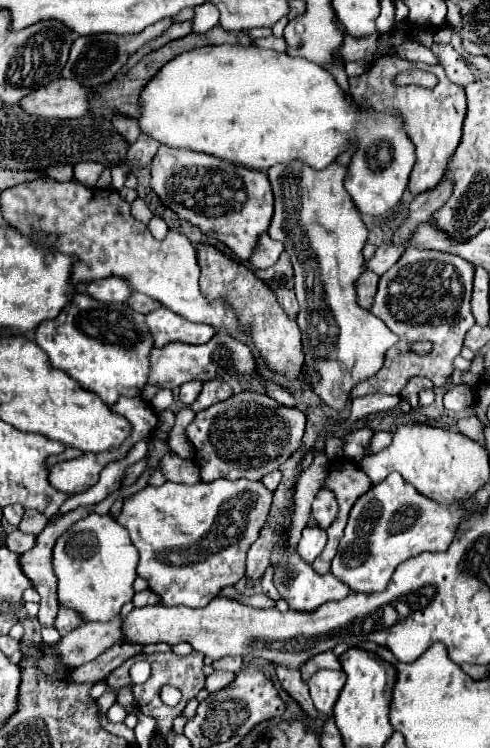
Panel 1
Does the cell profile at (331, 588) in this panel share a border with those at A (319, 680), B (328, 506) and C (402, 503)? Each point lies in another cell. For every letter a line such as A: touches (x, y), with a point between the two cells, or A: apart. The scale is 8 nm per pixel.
A: apart
B: apart
C: touches (341, 581)

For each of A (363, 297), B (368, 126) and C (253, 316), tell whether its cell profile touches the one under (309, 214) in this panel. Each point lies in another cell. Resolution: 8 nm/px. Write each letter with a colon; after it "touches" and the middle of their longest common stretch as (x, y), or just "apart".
A: touches (356, 292)
B: touches (300, 162)
C: touches (301, 345)

